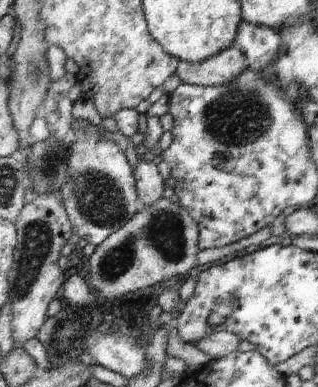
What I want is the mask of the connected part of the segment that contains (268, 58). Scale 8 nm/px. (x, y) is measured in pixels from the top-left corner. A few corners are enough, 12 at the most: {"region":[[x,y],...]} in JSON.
{"region":[[243,20],[236,45],[250,68],[275,62],[277,31]]}

